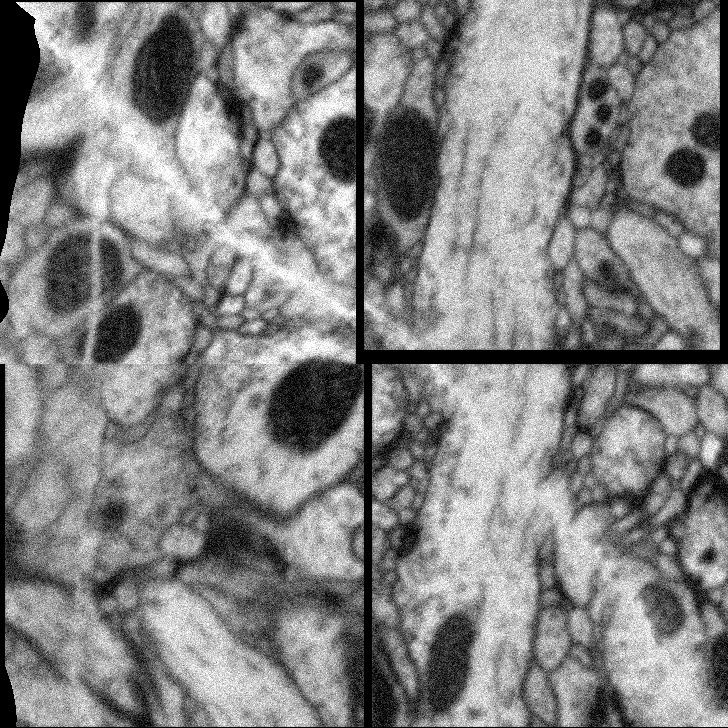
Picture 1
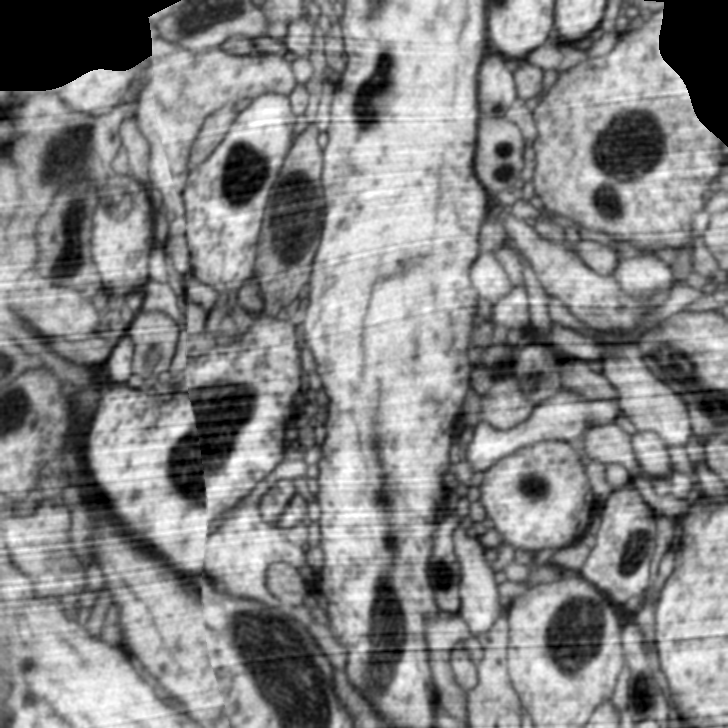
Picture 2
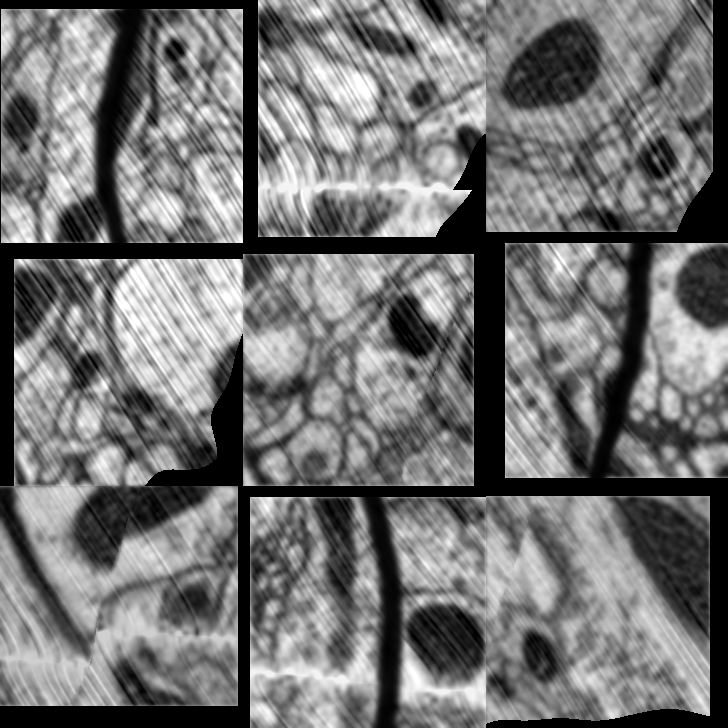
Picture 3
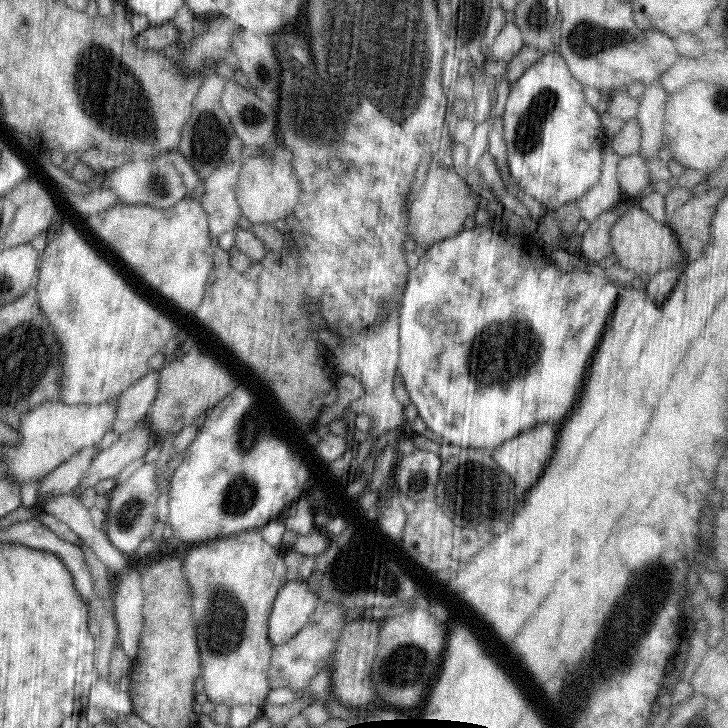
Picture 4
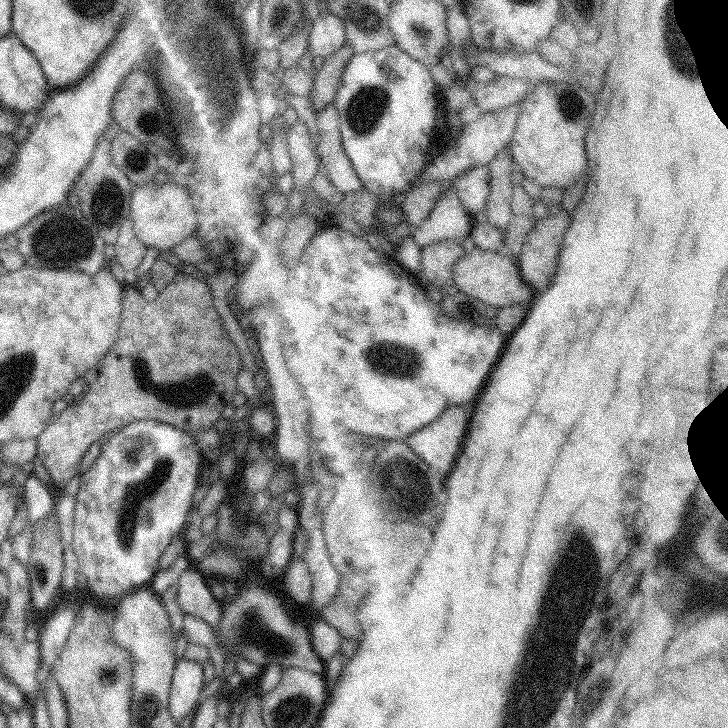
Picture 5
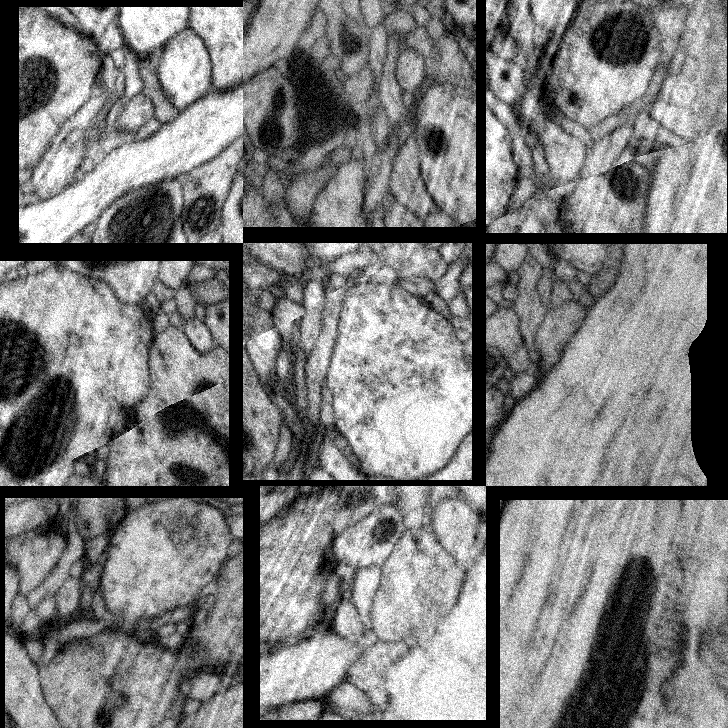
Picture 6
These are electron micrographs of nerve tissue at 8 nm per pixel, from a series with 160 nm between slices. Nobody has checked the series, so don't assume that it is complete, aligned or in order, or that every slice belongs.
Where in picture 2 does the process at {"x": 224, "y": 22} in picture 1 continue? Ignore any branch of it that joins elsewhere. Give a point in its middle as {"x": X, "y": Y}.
{"x": 140, "y": 148}

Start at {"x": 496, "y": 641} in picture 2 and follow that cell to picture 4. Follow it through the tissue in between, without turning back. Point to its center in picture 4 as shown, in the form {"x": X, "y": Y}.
{"x": 293, "y": 664}

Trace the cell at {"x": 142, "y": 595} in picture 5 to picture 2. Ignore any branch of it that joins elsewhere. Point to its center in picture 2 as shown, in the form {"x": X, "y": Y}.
{"x": 565, "y": 650}

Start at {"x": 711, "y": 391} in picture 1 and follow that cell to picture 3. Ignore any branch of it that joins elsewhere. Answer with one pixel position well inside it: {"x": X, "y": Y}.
{"x": 336, "y": 134}

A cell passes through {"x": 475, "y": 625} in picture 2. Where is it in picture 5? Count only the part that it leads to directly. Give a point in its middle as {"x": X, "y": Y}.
{"x": 186, "y": 686}

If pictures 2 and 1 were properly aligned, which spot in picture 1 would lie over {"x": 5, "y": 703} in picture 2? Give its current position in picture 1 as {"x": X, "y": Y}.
{"x": 64, "y": 605}

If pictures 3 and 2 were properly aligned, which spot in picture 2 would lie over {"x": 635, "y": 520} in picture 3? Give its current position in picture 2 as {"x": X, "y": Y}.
{"x": 221, "y": 616}

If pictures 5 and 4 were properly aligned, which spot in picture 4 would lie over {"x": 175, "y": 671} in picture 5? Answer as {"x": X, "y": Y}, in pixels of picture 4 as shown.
{"x": 278, "y": 609}

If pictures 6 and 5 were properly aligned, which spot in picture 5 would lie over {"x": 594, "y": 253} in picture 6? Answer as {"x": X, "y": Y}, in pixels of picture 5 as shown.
{"x": 570, "y": 170}

